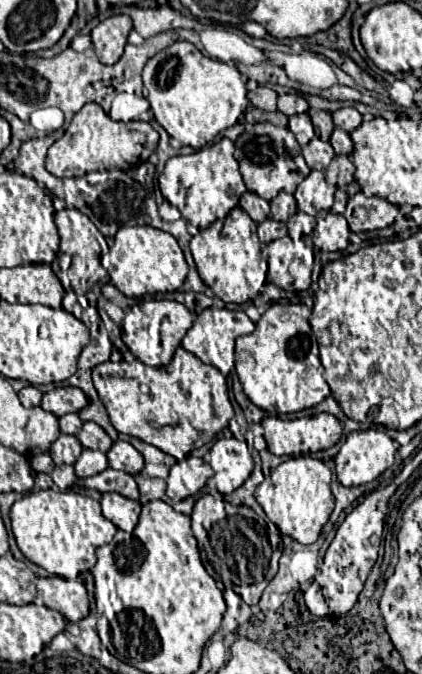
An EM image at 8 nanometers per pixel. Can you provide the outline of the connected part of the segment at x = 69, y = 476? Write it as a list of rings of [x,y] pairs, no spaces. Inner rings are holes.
[[[57,465],[51,473],[51,479],[59,489],[67,489],[77,483],[77,475],[73,471],[73,465]]]

